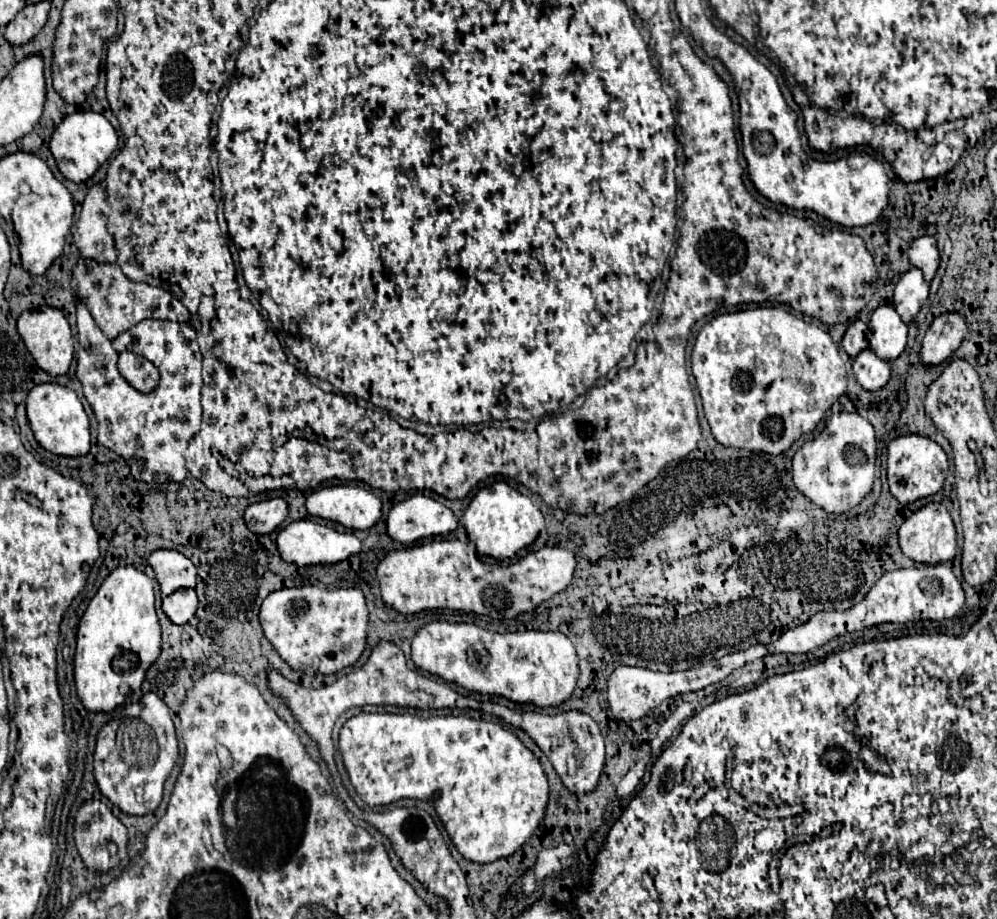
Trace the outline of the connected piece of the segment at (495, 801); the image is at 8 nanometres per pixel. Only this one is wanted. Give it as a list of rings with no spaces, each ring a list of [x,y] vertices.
[[[359,713],[341,727],[339,749],[351,785],[367,805],[389,805],[405,797],[429,801],[435,805],[435,811],[457,851],[473,863],[491,863],[517,853],[541,827],[547,811],[549,781],[539,759],[519,741],[515,733],[493,721],[477,721],[467,715],[441,715],[425,719],[393,713]]]

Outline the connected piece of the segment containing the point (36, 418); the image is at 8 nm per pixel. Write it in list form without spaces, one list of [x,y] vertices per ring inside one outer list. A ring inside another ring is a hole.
[[[57,383],[35,385],[35,389],[31,389],[31,393],[27,395],[27,419],[31,423],[35,439],[47,451],[65,457],[79,457],[89,453],[89,419],[73,389]]]

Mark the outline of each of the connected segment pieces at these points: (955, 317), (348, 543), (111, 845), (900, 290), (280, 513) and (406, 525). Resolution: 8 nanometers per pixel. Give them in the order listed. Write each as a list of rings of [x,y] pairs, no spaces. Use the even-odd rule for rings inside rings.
[[[943,313],[939,315],[929,331],[925,333],[921,345],[921,361],[923,365],[943,363],[953,355],[953,351],[961,345],[967,335],[967,321],[961,313]]]
[[[293,521],[277,537],[277,549],[283,561],[305,567],[305,565],[323,565],[339,563],[361,551],[361,541],[353,533],[339,533],[333,527],[313,523],[313,521]]]
[[[100,800],[85,801],[80,807],[74,819],[73,835],[83,863],[99,873],[113,869],[127,855],[127,829]]]
[[[911,267],[895,285],[893,307],[905,323],[909,323],[929,297],[929,283],[923,279],[921,269]]]
[[[281,497],[253,503],[245,509],[243,515],[249,531],[257,535],[273,533],[285,521],[285,517],[287,517],[287,503]]]
[[[421,493],[397,503],[387,517],[387,535],[403,545],[431,535],[445,535],[455,527],[457,517],[451,509]]]

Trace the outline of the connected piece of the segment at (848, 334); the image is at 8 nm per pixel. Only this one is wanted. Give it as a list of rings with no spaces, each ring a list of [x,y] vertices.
[[[861,319],[849,323],[849,327],[845,331],[845,337],[843,337],[843,349],[845,349],[845,353],[853,359],[853,357],[857,357],[867,347],[869,347],[869,341],[867,341],[867,323],[863,323]]]

